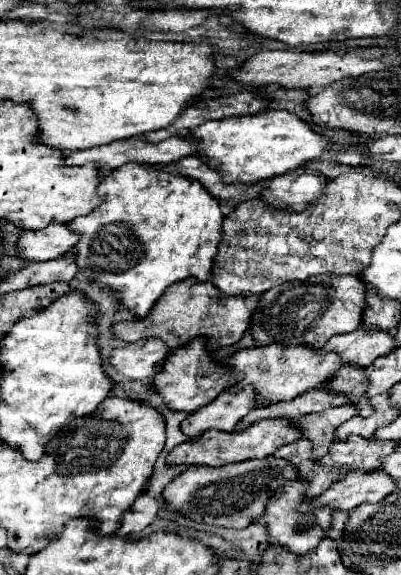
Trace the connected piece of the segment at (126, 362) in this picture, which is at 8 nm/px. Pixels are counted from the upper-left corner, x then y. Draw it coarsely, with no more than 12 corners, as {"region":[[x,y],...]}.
{"region":[[157,338],[125,344],[109,364],[129,380],[155,376],[169,352]]}

